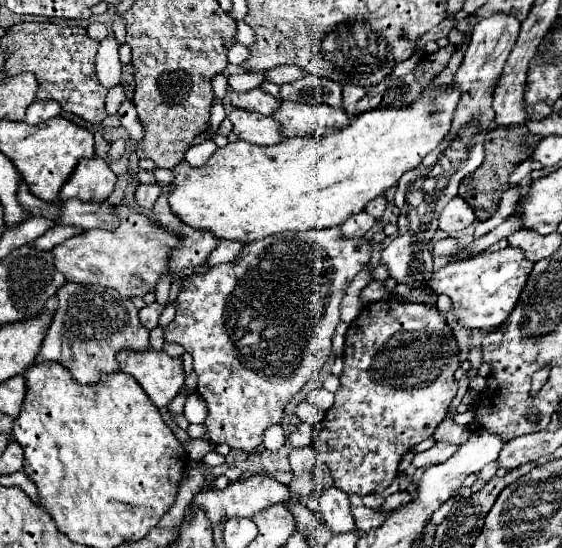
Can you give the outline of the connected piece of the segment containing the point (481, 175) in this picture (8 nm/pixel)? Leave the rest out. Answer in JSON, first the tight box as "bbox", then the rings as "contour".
{"bbox":[458,125,540,221],"contour":[[[514,125],[514,127],[496,127],[492,131],[488,131],[486,143],[484,143],[484,165],[480,165],[480,169],[476,169],[476,173],[468,175],[462,183],[460,183],[460,191],[458,195],[474,209],[476,217],[480,221],[486,221],[494,215],[494,211],[498,209],[502,191],[508,189],[508,177],[514,171],[514,167],[522,161],[526,161],[532,153],[532,149],[536,147],[536,143],[540,141],[538,135],[530,133],[530,129],[526,125]]]}

